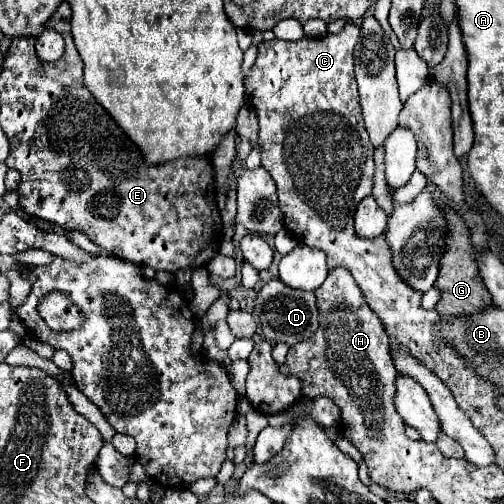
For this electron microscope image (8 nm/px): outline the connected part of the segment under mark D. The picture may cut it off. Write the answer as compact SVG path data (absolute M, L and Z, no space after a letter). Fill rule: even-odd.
M272 279L266 285L262 285L256 299L256 315L258 315L264 339L274 341L274 343L280 341L286 345L296 345L308 339L310 335L314 335L318 329L318 307L316 307L314 293L290 289L278 279Z

